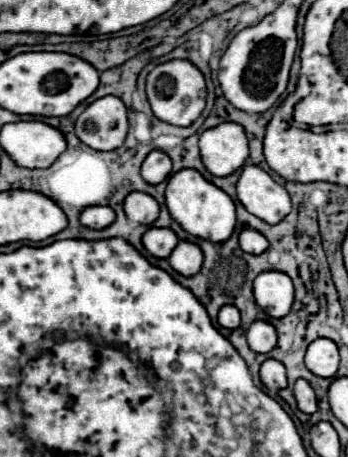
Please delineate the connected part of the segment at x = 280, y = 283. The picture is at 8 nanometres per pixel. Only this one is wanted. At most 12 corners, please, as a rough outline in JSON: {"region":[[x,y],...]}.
{"region":[[263,271],[253,283],[255,301],[271,317],[293,305],[287,273]]}

